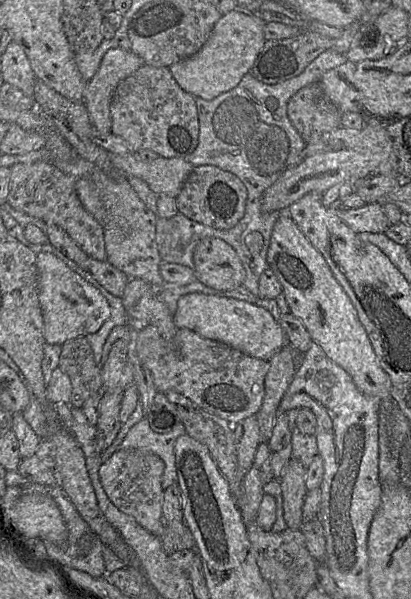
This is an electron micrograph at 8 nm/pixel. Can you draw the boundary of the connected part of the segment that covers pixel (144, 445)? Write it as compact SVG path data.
M143 418L127 432L120 449L148 451L160 457L165 464L162 477L164 489L176 483L174 443L180 435L184 434L183 425L175 427L170 433L158 434L149 427L147 420Z

